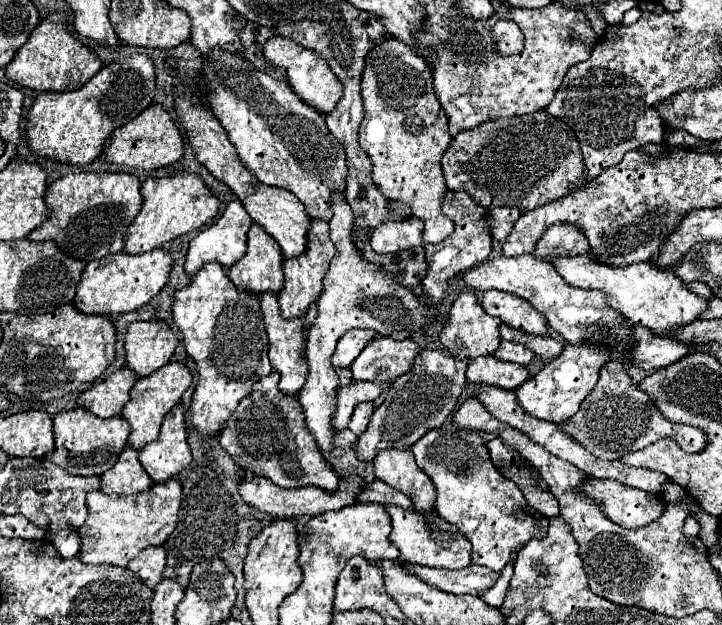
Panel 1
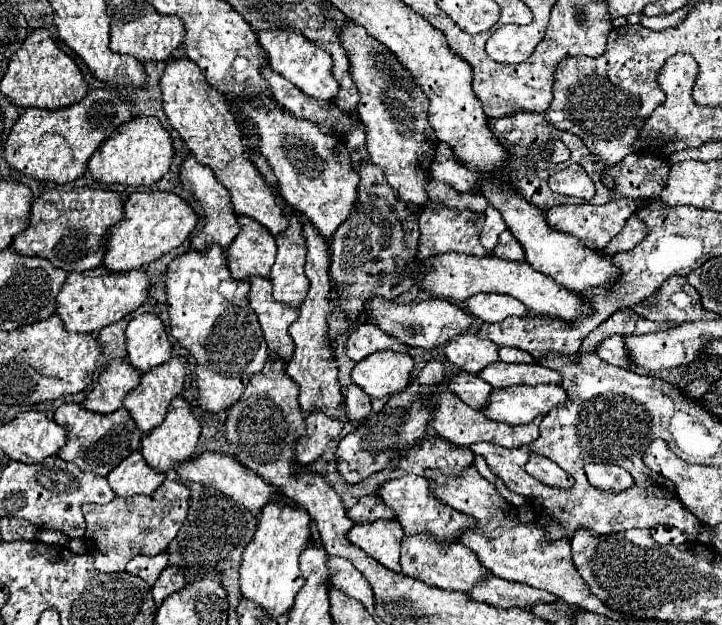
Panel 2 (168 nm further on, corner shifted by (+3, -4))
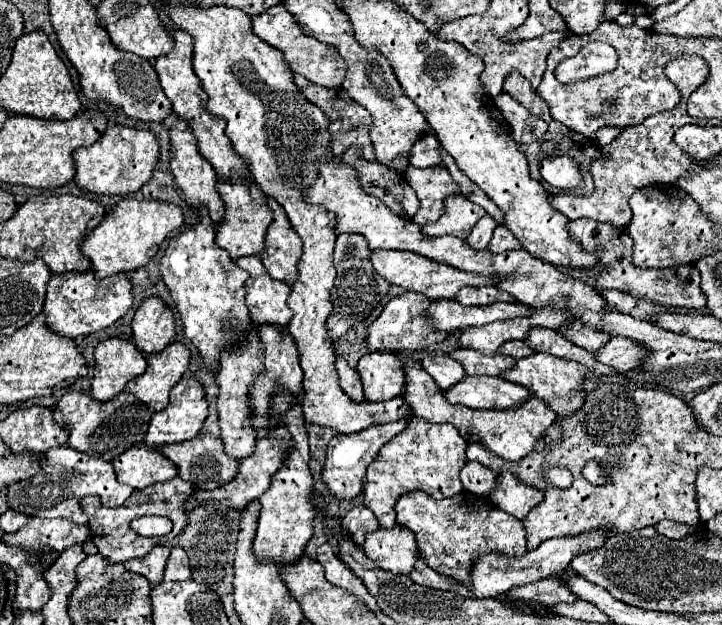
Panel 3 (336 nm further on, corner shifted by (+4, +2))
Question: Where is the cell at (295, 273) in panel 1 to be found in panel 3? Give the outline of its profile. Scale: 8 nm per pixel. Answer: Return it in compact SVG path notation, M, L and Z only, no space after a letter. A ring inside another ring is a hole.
M268 200L268 206L274 212L274 220L266 232L266 248L260 254L262 264L268 274L276 280L286 282L288 286L296 280L298 260L302 256L300 236L294 232L284 208L276 200Z

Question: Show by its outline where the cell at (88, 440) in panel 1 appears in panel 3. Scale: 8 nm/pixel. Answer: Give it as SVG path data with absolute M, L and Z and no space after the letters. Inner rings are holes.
M66 392L58 406L56 406L56 422L60 422L62 426L66 426L70 430L68 436L68 446L84 452L84 454L92 454L96 458L104 458L104 460L114 460L116 456L120 456L124 450L128 450L130 446L138 444L144 440L144 434L148 430L148 422L150 422L152 412L132 394L128 392L120 392L114 400L108 402L98 402L94 398L90 398L84 392Z

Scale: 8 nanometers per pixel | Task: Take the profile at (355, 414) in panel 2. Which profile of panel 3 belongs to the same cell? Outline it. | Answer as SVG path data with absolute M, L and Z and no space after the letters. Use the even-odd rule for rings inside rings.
M336 358L336 370L340 378L340 388L354 400L354 402L364 402L362 396L362 382L356 370L352 370L344 358Z

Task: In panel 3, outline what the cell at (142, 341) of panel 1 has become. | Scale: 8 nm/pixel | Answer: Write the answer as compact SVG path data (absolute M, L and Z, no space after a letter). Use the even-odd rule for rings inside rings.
M148 298L132 320L132 340L142 354L164 350L174 338L174 314L160 298Z

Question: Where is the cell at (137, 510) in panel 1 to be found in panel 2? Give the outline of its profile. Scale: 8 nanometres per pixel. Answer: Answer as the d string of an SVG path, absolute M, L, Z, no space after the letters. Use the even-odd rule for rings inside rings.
M167 478L153 494L149 496L131 496L131 498L115 498L105 506L99 504L83 504L83 516L87 522L85 530L85 542L93 550L95 568L99 572L121 572L125 570L125 564L135 554L155 556L163 552L169 542L177 536L179 528L183 526L189 510L189 496L191 490L173 480Z

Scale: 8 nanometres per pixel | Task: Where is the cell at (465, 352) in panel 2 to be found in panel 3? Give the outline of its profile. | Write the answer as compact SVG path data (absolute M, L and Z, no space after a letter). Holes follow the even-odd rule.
M456 348L452 352L452 358L458 360L466 374L472 374L472 376L498 376L500 372L508 370L514 360L510 356L504 356L504 354L480 354L472 348Z

